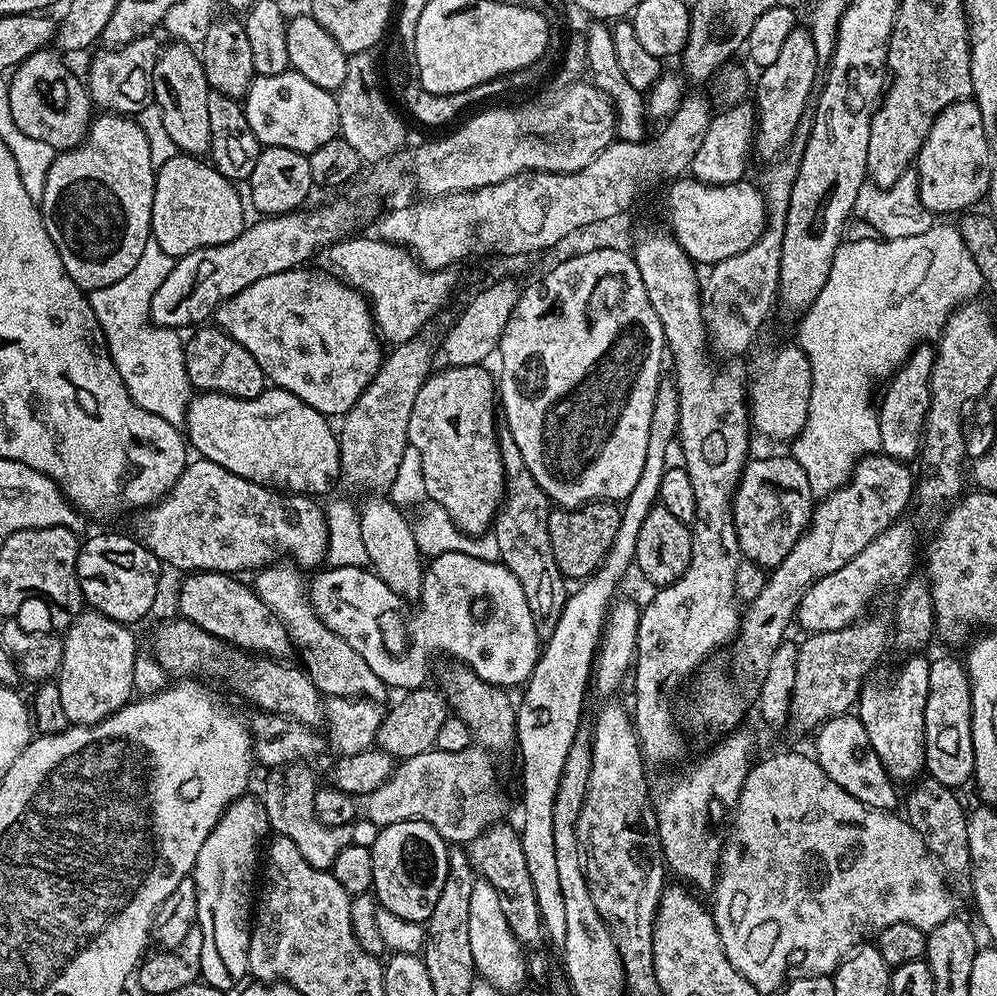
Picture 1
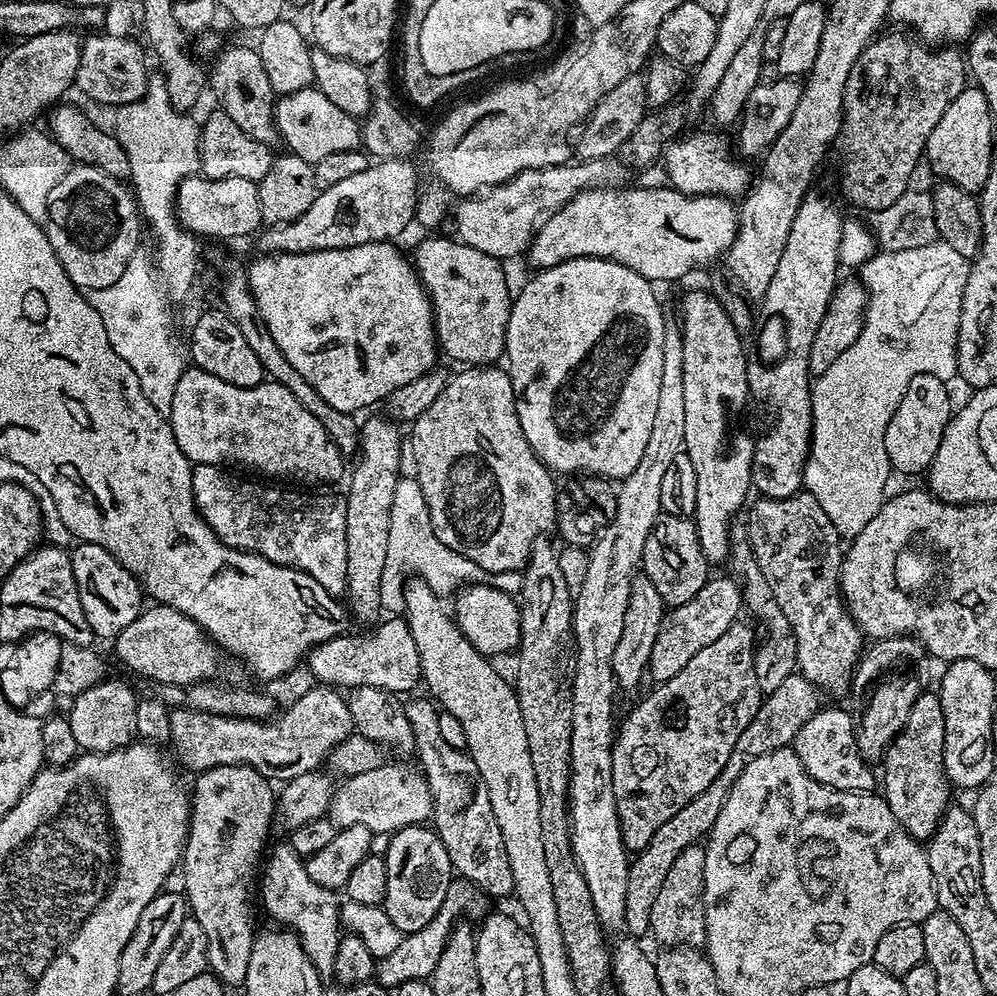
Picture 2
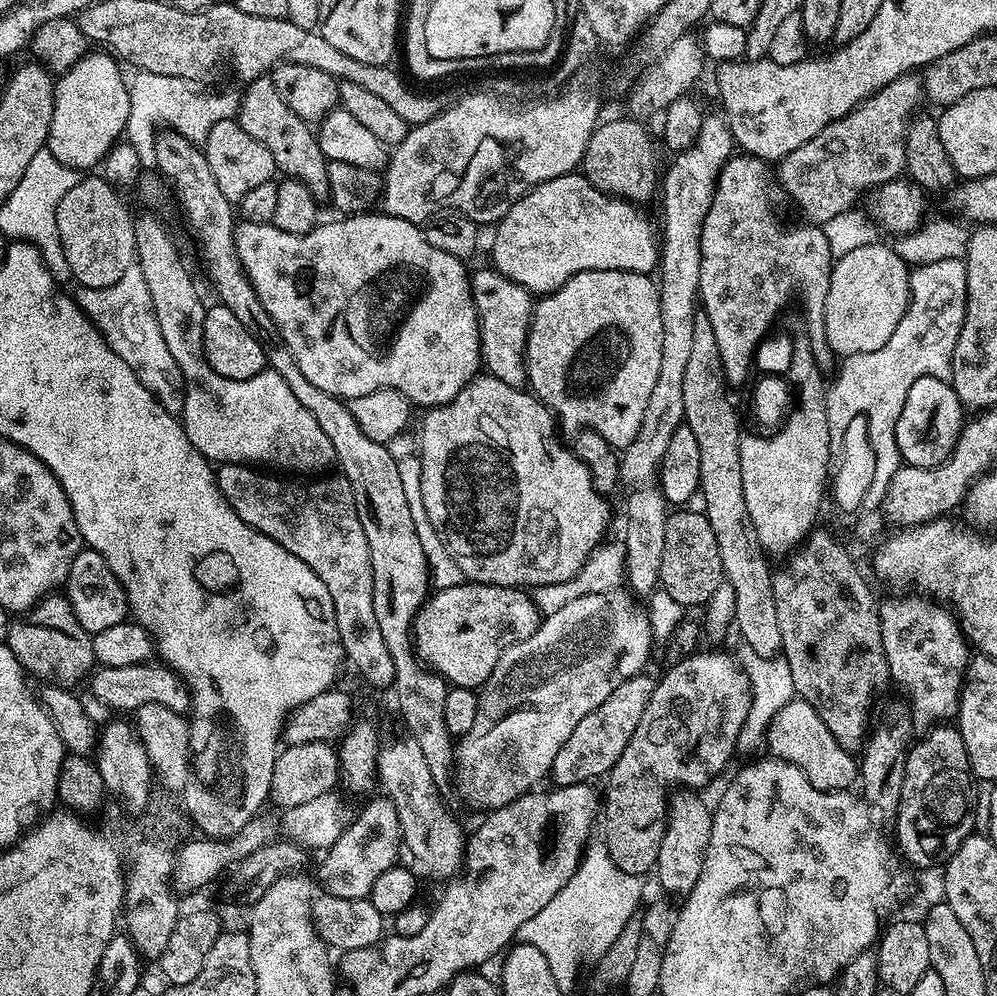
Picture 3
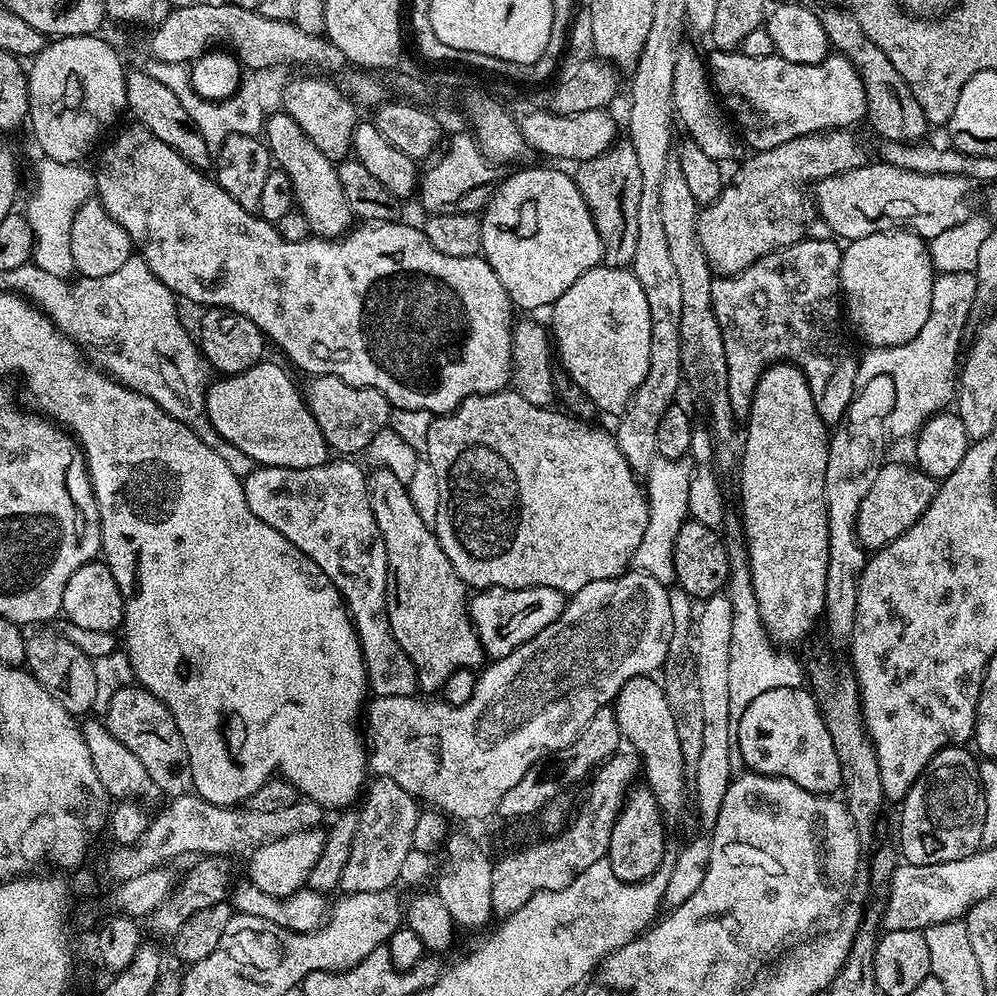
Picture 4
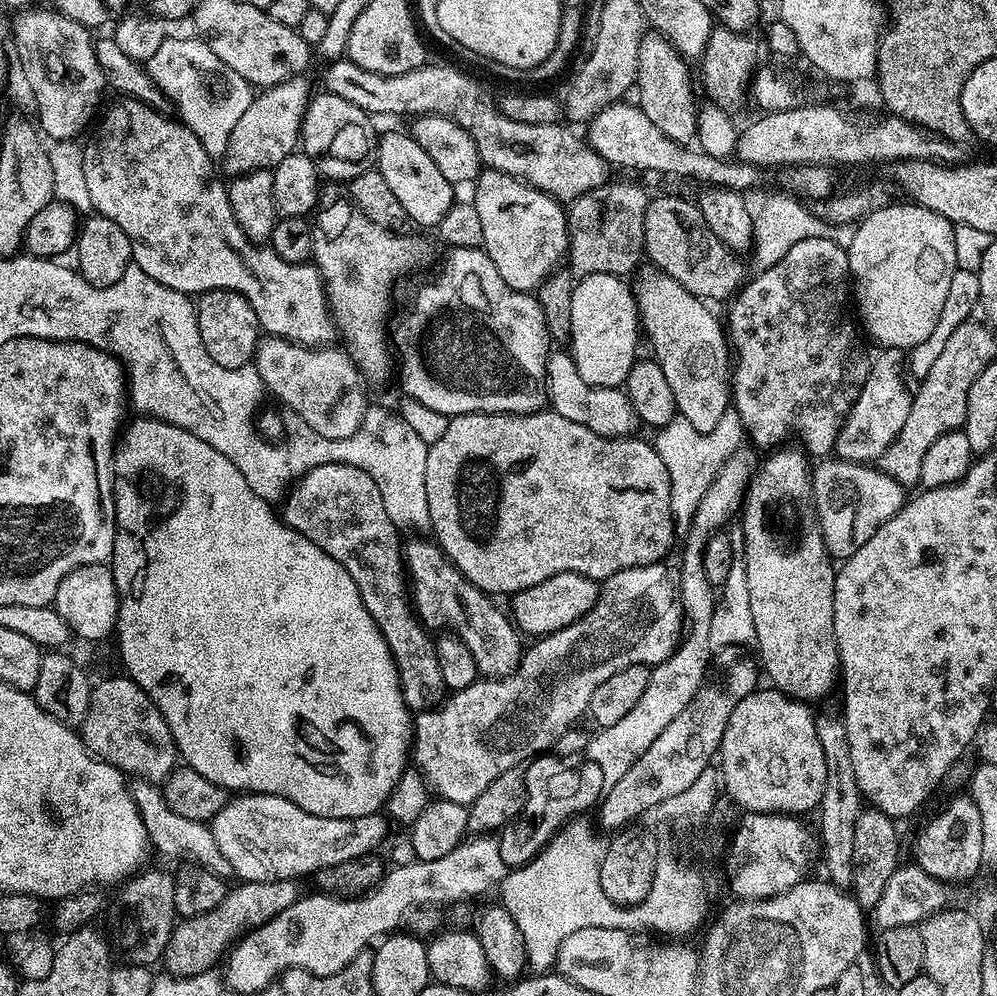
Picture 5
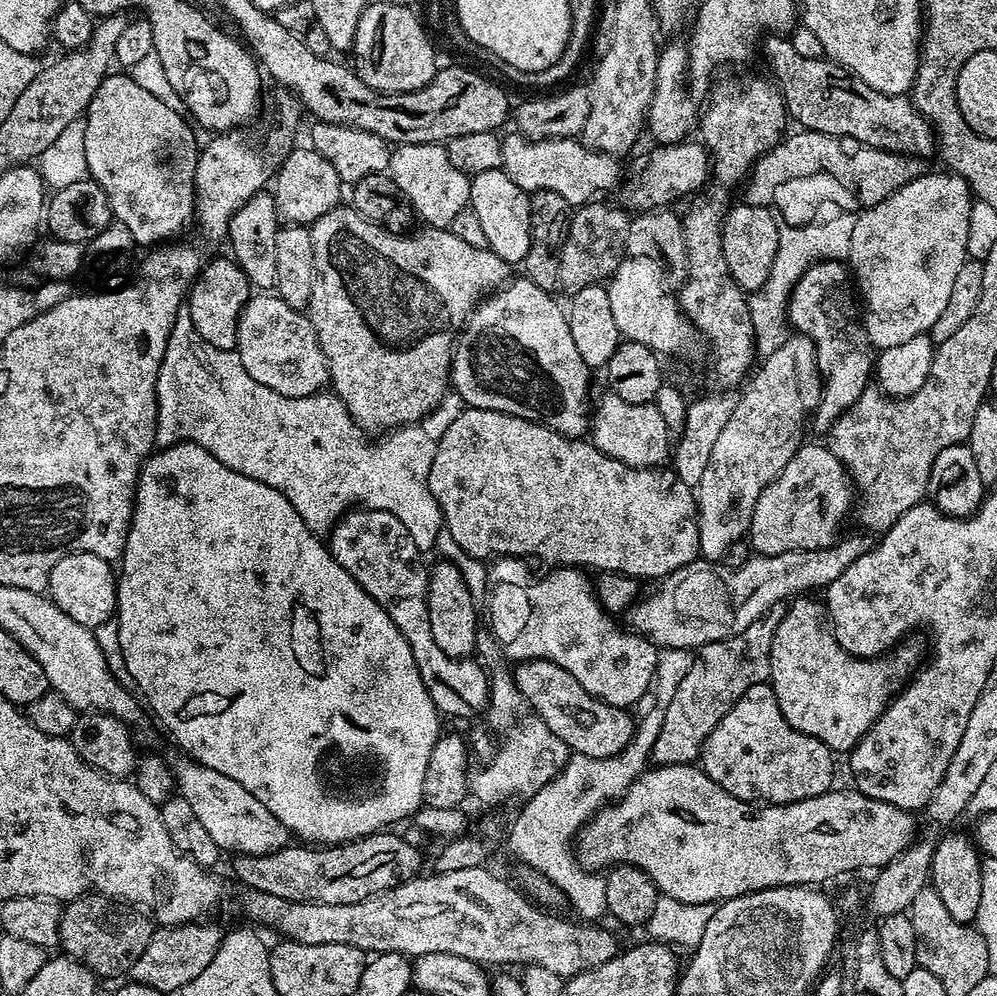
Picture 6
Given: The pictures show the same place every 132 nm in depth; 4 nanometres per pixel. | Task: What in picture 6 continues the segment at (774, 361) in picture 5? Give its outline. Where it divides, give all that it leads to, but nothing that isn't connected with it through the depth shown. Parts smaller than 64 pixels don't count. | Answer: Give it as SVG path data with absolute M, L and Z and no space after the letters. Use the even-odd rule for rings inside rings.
M824 260L809 266L794 285L787 308L789 325L799 335L810 337L816 344L820 371L826 377L820 405L810 420L811 427L813 424L824 434L847 408L858 402L874 376L874 349L868 342L868 335L858 315L858 300L854 295L849 269L838 260Z

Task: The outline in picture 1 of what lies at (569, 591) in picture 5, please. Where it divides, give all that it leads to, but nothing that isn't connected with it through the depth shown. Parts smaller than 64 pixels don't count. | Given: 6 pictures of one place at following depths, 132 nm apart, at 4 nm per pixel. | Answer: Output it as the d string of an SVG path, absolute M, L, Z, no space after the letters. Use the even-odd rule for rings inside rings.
M194 572L183 577L180 584L180 593L176 596L176 604L180 607L179 615L194 626L206 630L206 634L218 637L225 644L236 650L243 650L248 654L263 654L268 658L288 658L293 655L292 639L282 626L282 622L271 610L263 604L255 591L248 588L235 575L227 572Z

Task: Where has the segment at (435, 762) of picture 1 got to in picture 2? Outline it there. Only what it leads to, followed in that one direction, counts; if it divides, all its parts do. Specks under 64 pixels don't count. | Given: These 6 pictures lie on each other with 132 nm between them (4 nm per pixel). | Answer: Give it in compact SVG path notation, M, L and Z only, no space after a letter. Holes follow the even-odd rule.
M386 762L382 766L378 766L378 770L370 770L366 774L354 774L347 777L337 787L335 794L332 795L327 817L335 822L337 829L350 826L366 826L373 834L380 834L380 832L391 834L412 824L427 823L431 815L432 795L423 773L414 768L410 770L404 766Z

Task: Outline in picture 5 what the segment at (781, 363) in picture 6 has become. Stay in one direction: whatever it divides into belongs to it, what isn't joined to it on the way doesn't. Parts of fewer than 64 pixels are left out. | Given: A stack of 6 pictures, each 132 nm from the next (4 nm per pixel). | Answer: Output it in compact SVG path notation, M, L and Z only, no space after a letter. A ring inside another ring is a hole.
M733 451L728 460L719 468L713 484L706 490L705 497L698 504L697 512L692 518L684 540L684 553L680 556L680 576L678 572L678 591L680 593L680 609L684 611L686 627L683 629L680 643L662 663L651 669L646 690L642 690L642 698L634 702L634 710L626 714L614 726L606 726L597 731L597 736L588 744L587 759L598 764L599 769L605 774L608 786L618 782L646 750L650 750L654 738L690 706L690 698L698 694L698 690L709 679L710 665L714 649L710 644L710 624L714 617L714 610L718 599L717 589L706 578L704 565L704 547L713 534L725 527L724 523L732 515L741 511L744 503L744 494L748 491L748 484L758 467L758 456L755 451Z

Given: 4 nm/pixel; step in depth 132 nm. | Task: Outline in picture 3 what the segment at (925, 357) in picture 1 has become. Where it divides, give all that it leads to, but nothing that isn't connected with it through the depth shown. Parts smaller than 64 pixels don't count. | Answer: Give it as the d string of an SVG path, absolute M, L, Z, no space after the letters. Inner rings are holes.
M923 376L910 386L902 414L898 414L896 441L900 459L909 468L933 468L948 459L966 423L966 409L951 383L933 376Z

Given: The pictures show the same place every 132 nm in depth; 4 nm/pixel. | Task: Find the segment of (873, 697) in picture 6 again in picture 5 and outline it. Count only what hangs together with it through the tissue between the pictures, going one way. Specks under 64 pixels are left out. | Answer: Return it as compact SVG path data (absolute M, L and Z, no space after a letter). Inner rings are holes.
M780 446L775 450L769 451L768 456L759 461L756 473L752 476L752 480L748 484L748 491L744 494L744 503L742 505L742 517L744 516L744 552L742 548L742 563L745 568L746 582L749 583L749 594L750 594L750 614L753 615L754 620L754 630L756 631L756 639L754 641L754 647L760 651L760 656L758 655L758 664L764 672L769 676L771 683L774 685L776 691L783 692L786 696L791 696L794 700L802 700L805 702L813 702L812 700L820 700L832 687L837 687L838 684L838 669L840 666L840 655L838 654L838 646L836 645L836 635L834 634L834 582L836 581L836 568L834 567L833 557L828 555L828 547L824 545L824 535L820 532L820 523L816 521L816 505L814 503L814 497L812 494L812 468L810 467L810 460L807 455L799 447L796 448L784 448L788 446Z

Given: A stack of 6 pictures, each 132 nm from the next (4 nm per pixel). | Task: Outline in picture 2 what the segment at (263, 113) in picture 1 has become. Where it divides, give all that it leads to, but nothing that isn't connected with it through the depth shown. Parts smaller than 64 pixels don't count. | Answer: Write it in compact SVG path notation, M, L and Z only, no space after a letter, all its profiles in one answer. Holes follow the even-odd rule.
M316 87L298 90L289 96L282 96L276 102L276 128L280 132L280 138L285 148L291 155L302 158L312 165L322 162L329 154L339 154L341 150L354 150L362 144L362 124L357 117L346 114L346 110L338 110L326 94L322 94Z

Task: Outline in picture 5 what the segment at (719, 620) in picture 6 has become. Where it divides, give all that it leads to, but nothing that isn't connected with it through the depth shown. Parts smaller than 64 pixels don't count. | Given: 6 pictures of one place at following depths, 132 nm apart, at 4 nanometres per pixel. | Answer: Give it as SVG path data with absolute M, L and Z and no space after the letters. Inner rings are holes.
M663 563L647 564L646 566L638 566L637 568L622 570L618 574L614 574L609 580L600 584L598 602L594 602L594 606L589 612L582 614L582 618L578 618L578 622L566 626L560 632L551 632L549 636L539 637L533 643L536 645L529 652L527 649L521 655L520 663L516 665L515 670L511 674L499 678L477 678L475 682L470 686L466 686L460 692L452 692L439 706L421 711L415 717L412 725L410 756L414 761L415 767L419 769L424 779L428 781L429 789L437 797L470 806L478 798L478 794L482 794L482 790L486 790L486 786L490 786L490 782L494 782L494 778L498 778L498 774L506 774L506 770L521 767L525 762L532 760L533 757L537 757L541 753L547 753L553 747L551 744L558 743L567 734L568 727L583 712L585 715L591 709L594 694L598 690L598 686L602 686L602 682L606 682L606 678L614 678L614 674L627 672L628 668L635 664L655 666L662 663L679 645L682 629L686 624L684 611L680 609L680 593L677 581L674 579L673 573L671 576L664 567Z

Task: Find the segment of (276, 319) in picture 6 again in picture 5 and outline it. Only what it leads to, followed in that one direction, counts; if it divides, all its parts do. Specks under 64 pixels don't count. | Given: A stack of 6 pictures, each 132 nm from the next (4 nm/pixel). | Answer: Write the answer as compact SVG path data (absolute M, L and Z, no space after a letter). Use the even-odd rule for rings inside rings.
M268 336L256 346L254 366L265 389L271 395L273 392L292 411L291 415L310 426L314 434L331 440L350 438L363 424L370 407L364 393L366 381L347 351L339 352L336 346L305 348L280 336Z

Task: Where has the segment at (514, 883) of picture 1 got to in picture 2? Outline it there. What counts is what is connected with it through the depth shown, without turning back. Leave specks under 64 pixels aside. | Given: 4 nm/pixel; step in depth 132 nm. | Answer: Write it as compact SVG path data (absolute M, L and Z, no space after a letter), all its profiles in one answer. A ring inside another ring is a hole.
M431 699L407 701L403 707L413 731L414 756L420 759L418 768L432 795L430 820L434 831L442 838L442 846L446 846L450 854L455 875L476 885L481 893L511 897L516 890L514 874L510 874L502 830L498 830L498 822L490 806L490 794L486 790L486 782L482 782L478 766L465 749L450 746L450 742L442 738L438 726L440 712Z

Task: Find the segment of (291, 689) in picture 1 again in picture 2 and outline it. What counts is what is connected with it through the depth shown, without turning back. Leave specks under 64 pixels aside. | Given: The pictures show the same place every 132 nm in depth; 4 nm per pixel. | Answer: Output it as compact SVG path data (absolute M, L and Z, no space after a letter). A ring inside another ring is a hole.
M153 603L145 607L114 637L116 656L132 672L152 680L157 684L202 684L217 679L220 672L221 649L208 638L207 632L198 626L186 614L174 610L165 604ZM152 607L152 608L151 608Z

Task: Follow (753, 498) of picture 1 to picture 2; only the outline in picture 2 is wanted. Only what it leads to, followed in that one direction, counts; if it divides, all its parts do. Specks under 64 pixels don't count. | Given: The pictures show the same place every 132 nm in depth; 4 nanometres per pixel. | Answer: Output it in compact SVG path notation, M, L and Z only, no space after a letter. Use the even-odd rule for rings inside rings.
M806 490L795 492L790 498L760 498L757 501L752 509L747 509L748 541L754 550L754 558L758 558L758 566L762 566L762 574L766 574L766 582L770 582L770 590L774 590L774 598L782 614L786 614L786 622L790 622L794 630L799 675L805 676L815 688L827 695L828 692L832 696L840 696L843 692L845 695L851 689L852 674L860 663L862 633L840 592L840 568L846 555L842 544L840 548L840 531L830 518L826 518L826 510L822 510L822 506L818 506L816 499Z

